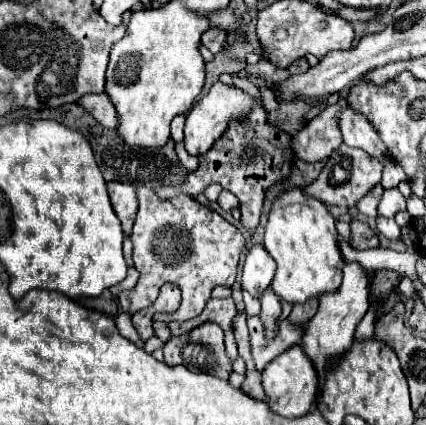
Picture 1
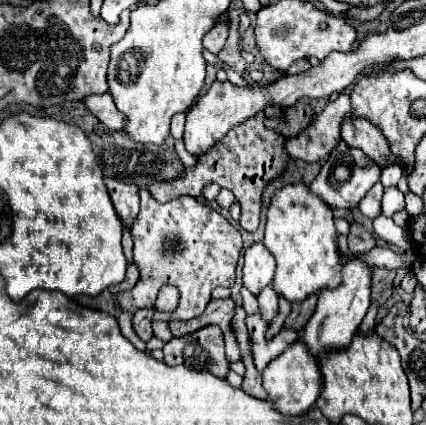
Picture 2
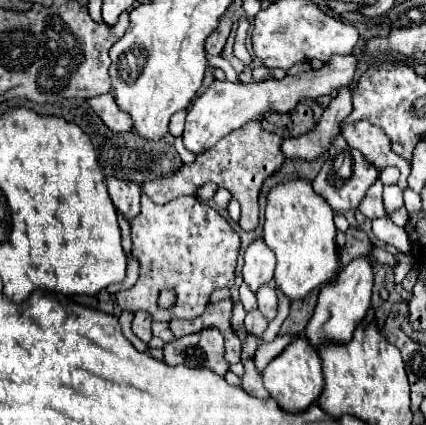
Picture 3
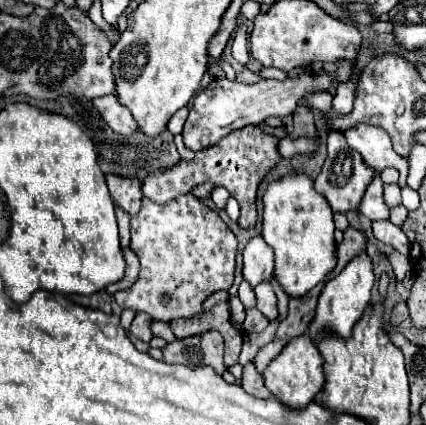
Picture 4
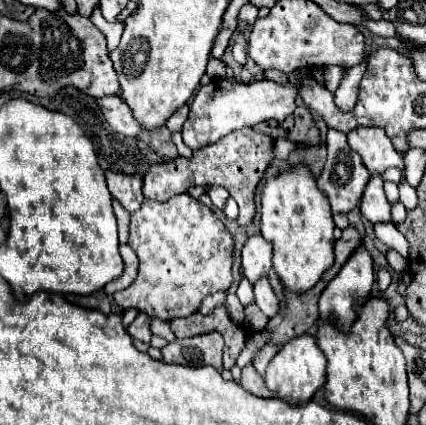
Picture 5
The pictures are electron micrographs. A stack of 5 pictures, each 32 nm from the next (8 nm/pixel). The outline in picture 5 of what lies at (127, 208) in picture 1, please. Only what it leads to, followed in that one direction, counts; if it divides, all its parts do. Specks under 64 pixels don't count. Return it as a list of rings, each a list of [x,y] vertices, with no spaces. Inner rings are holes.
[[[108,170],[106,172],[106,182],[108,182],[110,194],[128,212],[136,212],[142,206],[144,194],[142,194],[142,176],[140,174],[124,174],[124,172]]]

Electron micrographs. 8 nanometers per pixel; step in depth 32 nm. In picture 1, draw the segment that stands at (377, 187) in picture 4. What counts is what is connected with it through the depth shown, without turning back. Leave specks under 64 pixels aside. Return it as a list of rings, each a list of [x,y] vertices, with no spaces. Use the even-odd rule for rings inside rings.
[[[376,184],[360,202],[358,202],[358,210],[364,214],[364,216],[378,216],[378,204],[380,204],[380,198],[382,198],[382,192],[384,188],[380,184]]]

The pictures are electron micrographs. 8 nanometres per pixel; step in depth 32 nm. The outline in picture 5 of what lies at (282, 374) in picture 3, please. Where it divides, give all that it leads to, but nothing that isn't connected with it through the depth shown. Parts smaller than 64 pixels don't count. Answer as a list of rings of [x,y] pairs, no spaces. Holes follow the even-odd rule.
[[[300,334],[292,338],[288,344],[284,344],[278,350],[278,354],[270,360],[264,380],[266,386],[278,394],[278,398],[294,404],[308,402],[314,396],[314,392],[326,382],[326,356],[318,348],[316,338],[312,334]]]

